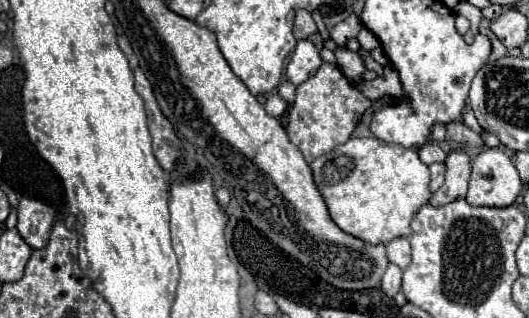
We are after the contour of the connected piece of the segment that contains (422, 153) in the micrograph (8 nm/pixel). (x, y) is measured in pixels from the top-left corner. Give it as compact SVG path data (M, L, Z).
M431 143L423 149L419 149L419 159L425 163L425 165L431 165L431 163L439 163L447 157L447 153L443 151L443 147L439 143Z

